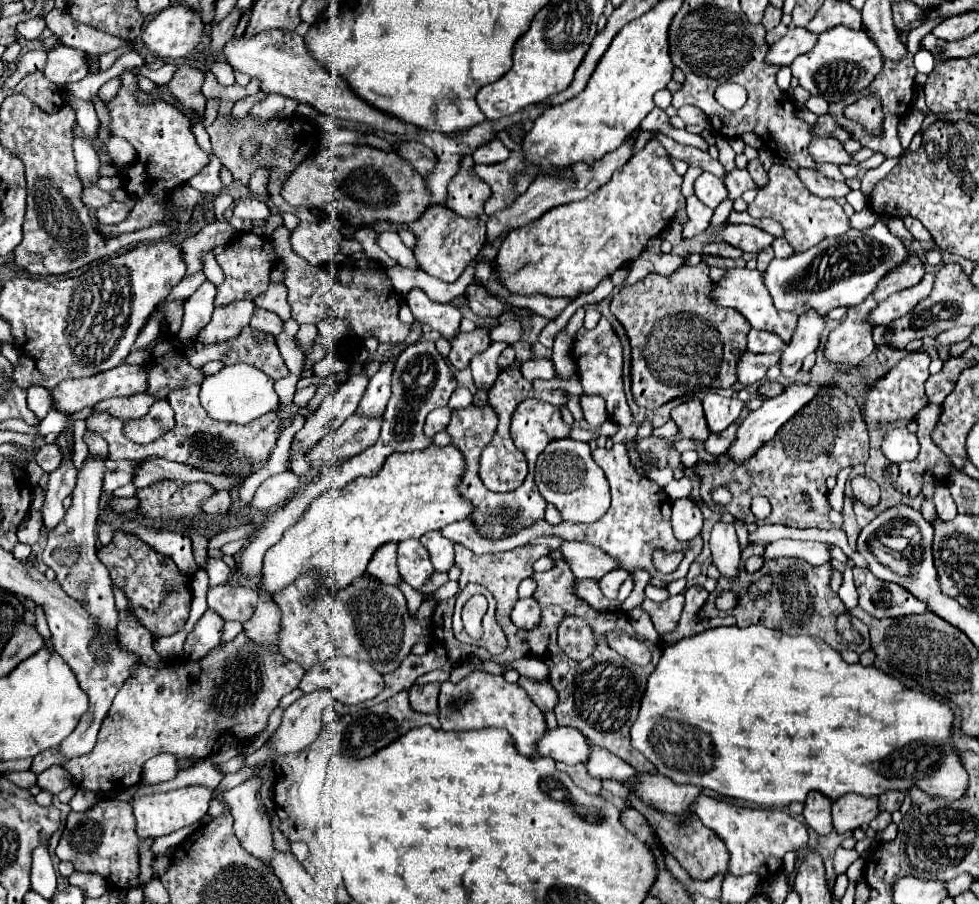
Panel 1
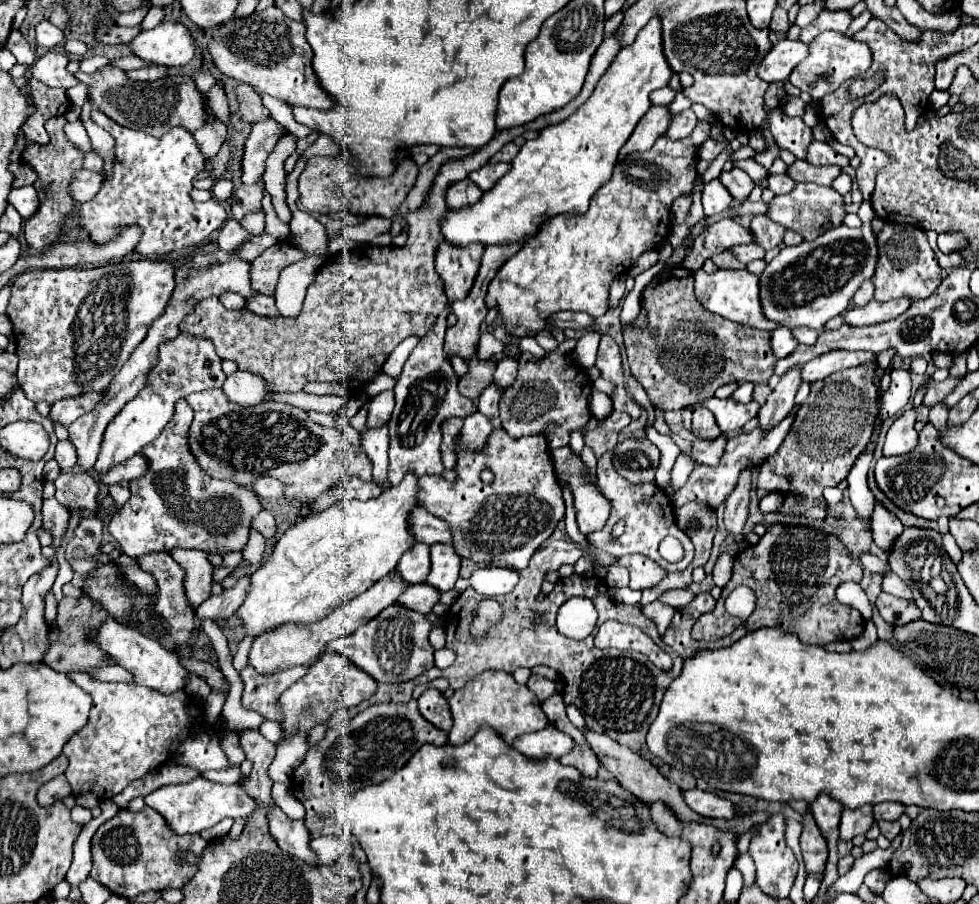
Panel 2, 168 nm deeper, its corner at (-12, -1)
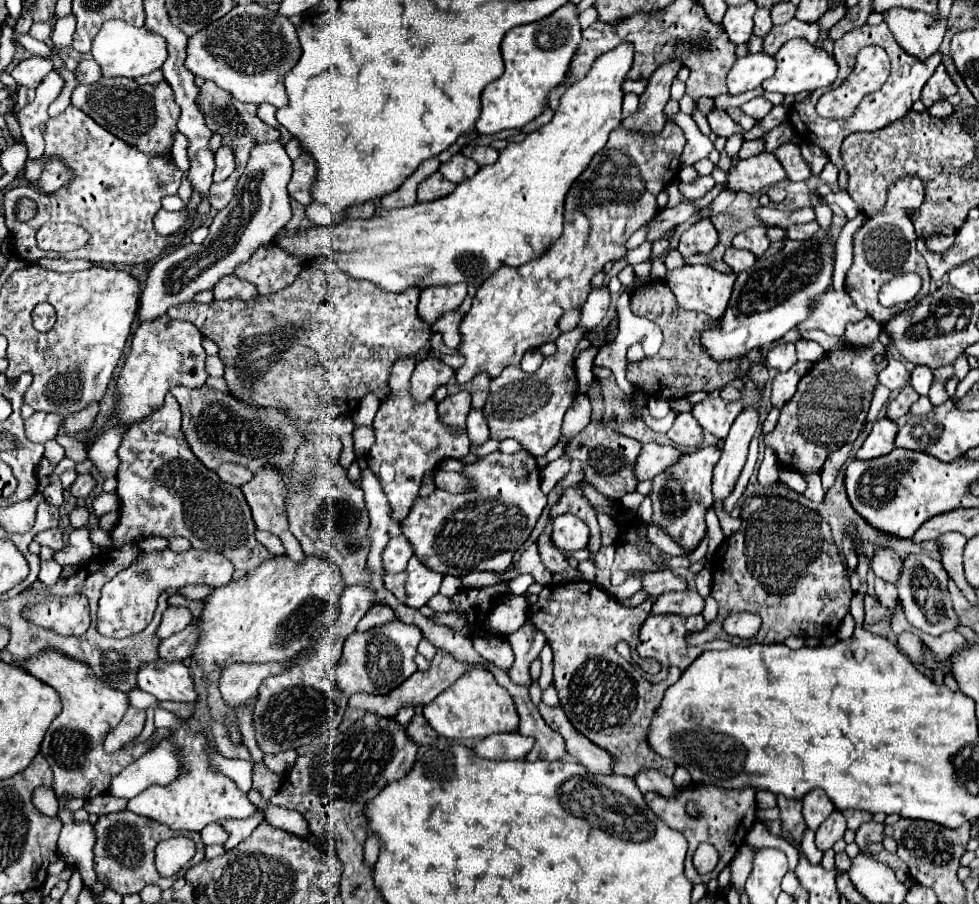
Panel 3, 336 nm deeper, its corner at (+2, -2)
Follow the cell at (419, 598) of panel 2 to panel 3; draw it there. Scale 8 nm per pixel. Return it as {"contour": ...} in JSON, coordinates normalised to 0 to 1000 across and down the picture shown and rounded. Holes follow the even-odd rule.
{"contour":[[[380,670],[374,681],[366,688],[364,697],[366,699],[374,699],[376,695],[384,695],[388,690],[396,690],[398,686],[402,686],[402,677],[396,677],[396,670]]]}

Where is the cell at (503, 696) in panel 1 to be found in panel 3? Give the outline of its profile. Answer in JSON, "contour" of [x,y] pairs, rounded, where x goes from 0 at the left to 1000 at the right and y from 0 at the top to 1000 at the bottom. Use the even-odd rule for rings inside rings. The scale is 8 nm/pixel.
{"contour":[[[482,737],[462,759],[447,768],[439,779],[433,781],[433,794],[454,816],[484,816],[492,819],[507,810],[527,810],[529,790],[521,768],[505,752],[505,748],[488,737]]]}

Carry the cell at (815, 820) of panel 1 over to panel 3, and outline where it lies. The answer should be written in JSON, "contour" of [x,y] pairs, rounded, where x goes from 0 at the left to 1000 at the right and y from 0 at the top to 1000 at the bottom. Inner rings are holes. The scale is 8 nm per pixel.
{"contour":[[[838,872],[825,876],[825,881],[821,881],[819,887],[821,887],[819,900],[827,918],[834,918],[844,907],[844,903],[852,898],[852,889],[844,881],[844,876],[838,876]]]}

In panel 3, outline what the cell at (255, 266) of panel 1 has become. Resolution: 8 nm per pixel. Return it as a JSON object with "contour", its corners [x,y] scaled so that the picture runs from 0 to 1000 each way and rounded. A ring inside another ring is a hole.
{"contour":[[[272,270],[266,272],[253,285],[253,290],[245,292],[245,296],[241,296],[239,303],[247,310],[257,312],[264,319],[264,325],[276,325],[298,314],[298,310],[308,296],[308,290],[311,288],[296,283],[284,272]]]}

